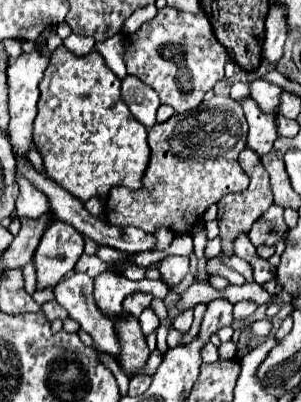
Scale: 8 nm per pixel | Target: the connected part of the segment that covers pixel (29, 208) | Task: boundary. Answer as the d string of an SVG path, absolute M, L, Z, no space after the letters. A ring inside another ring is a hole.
M18 173L18 185L20 185L20 195L16 199L18 217L36 219L50 211L50 207L46 203L46 195L42 195L42 191L38 191L28 179L22 179L20 173Z

